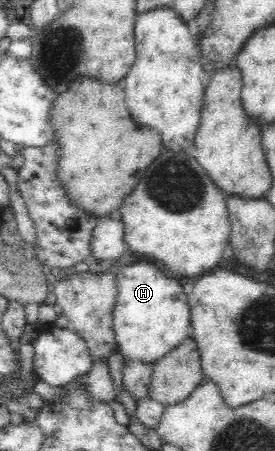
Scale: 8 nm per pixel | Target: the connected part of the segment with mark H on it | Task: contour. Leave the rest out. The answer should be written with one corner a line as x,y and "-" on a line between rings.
139,260
114,275
117,297
111,322
117,354
123,365
154,365
189,337
188,299
176,279
166,277
155,265

